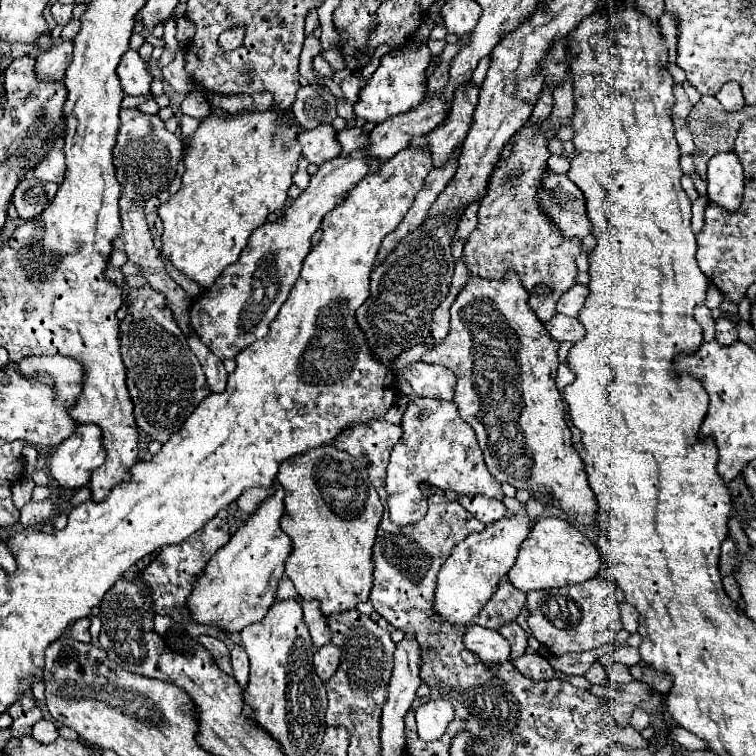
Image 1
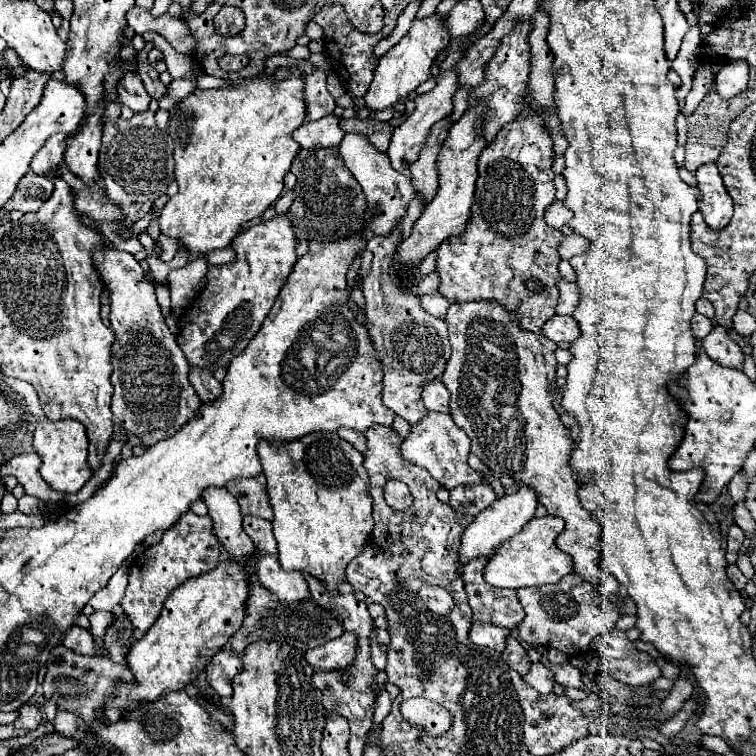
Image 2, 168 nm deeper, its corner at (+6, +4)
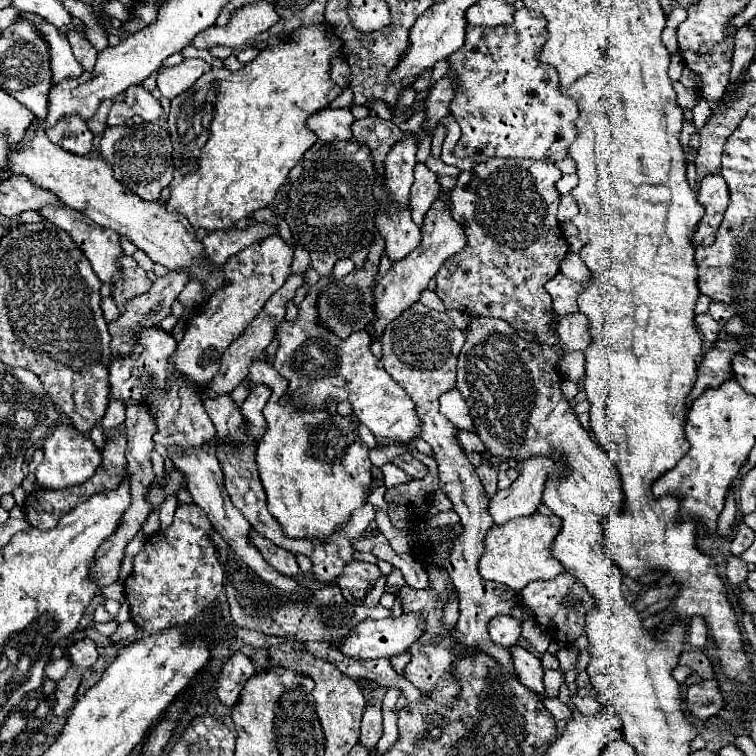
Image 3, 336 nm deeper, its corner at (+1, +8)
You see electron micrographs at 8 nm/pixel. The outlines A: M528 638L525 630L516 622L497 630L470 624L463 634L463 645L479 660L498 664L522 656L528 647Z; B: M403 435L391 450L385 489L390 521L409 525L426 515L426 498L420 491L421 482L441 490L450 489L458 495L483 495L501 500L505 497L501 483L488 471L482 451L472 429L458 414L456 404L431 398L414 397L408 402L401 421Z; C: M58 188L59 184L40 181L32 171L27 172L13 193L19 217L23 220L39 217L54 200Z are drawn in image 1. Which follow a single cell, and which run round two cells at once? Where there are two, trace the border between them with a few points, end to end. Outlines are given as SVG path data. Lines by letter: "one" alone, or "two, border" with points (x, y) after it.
A: two, border (497, 630), (509, 645), (509, 659)
B: one
C: one

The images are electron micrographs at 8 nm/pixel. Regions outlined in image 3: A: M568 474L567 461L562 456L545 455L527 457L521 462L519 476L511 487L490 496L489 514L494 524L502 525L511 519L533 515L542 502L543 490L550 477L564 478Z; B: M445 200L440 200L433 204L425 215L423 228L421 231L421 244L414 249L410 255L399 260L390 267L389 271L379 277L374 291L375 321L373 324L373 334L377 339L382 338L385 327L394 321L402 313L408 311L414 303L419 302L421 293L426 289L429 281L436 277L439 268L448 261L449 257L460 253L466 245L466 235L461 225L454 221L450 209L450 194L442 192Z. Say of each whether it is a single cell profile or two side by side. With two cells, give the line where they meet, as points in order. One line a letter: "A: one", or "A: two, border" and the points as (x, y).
A: one
B: one

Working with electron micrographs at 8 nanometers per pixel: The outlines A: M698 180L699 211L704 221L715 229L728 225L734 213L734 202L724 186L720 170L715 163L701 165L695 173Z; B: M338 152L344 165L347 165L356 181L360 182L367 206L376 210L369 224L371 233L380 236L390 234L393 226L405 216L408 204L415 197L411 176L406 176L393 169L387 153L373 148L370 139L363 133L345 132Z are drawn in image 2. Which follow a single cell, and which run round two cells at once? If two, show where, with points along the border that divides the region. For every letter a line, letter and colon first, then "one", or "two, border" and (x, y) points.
A: one
B: one

